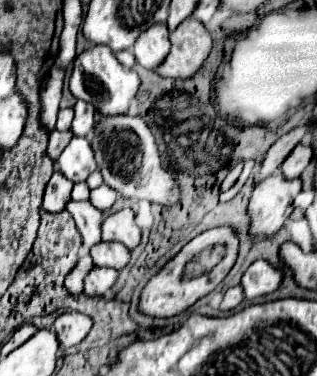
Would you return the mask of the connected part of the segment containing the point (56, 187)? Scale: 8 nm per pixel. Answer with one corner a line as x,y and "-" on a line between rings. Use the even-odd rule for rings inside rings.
54,170
48,186
46,186
46,192
44,192
44,204
42,208
48,210
48,212
62,212
66,208
66,204
70,202
70,192
72,192
72,182
58,170

